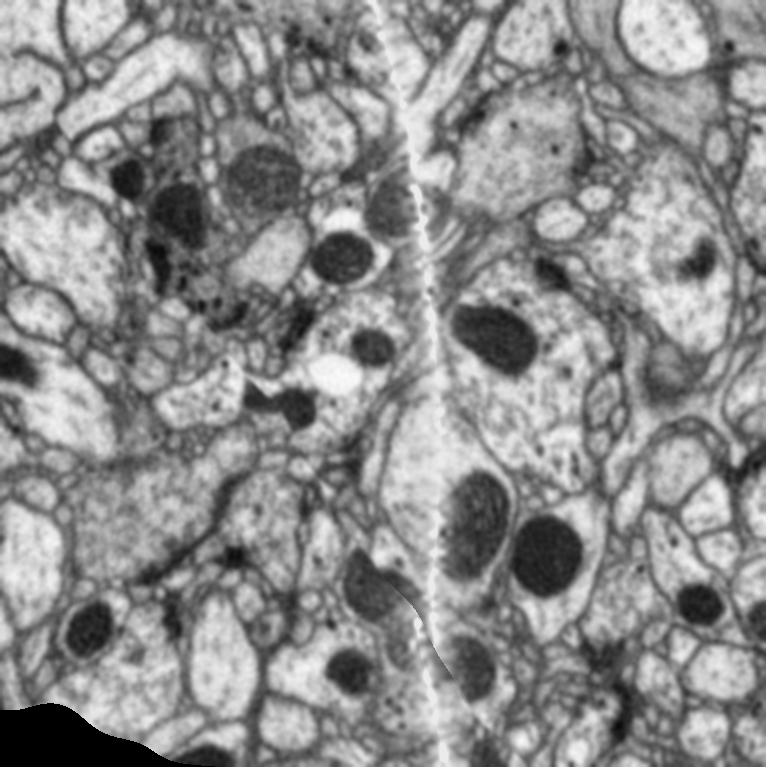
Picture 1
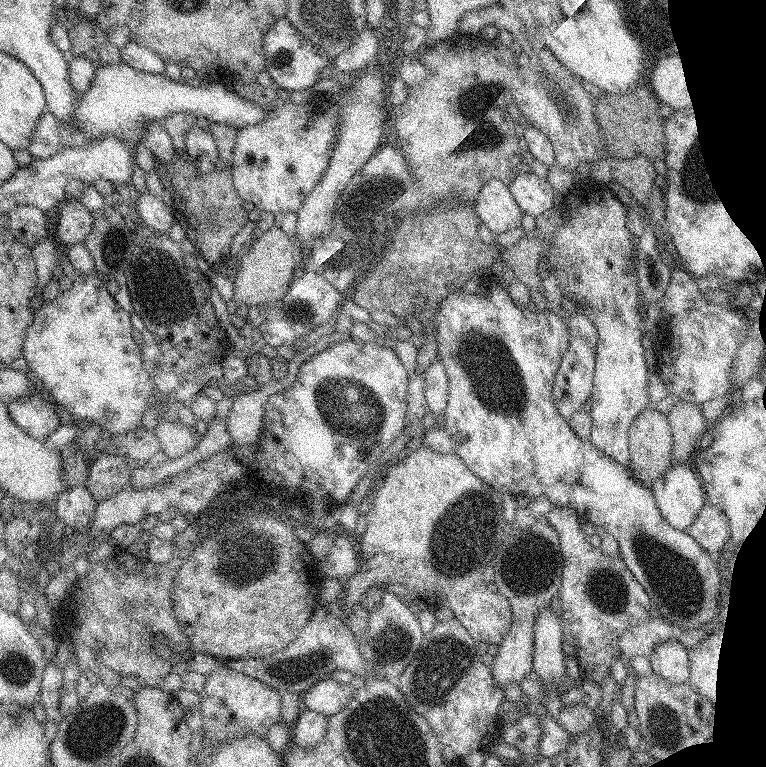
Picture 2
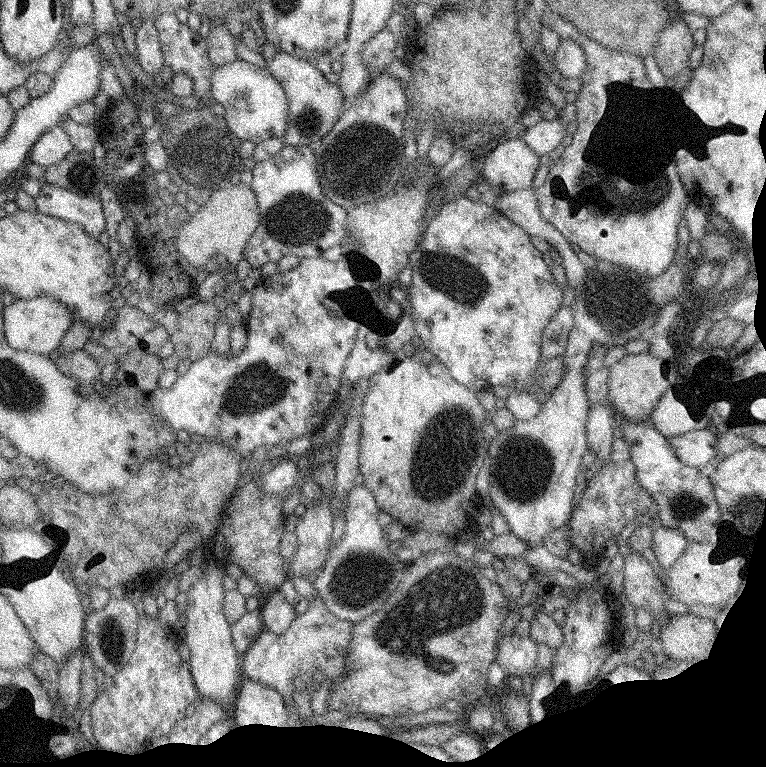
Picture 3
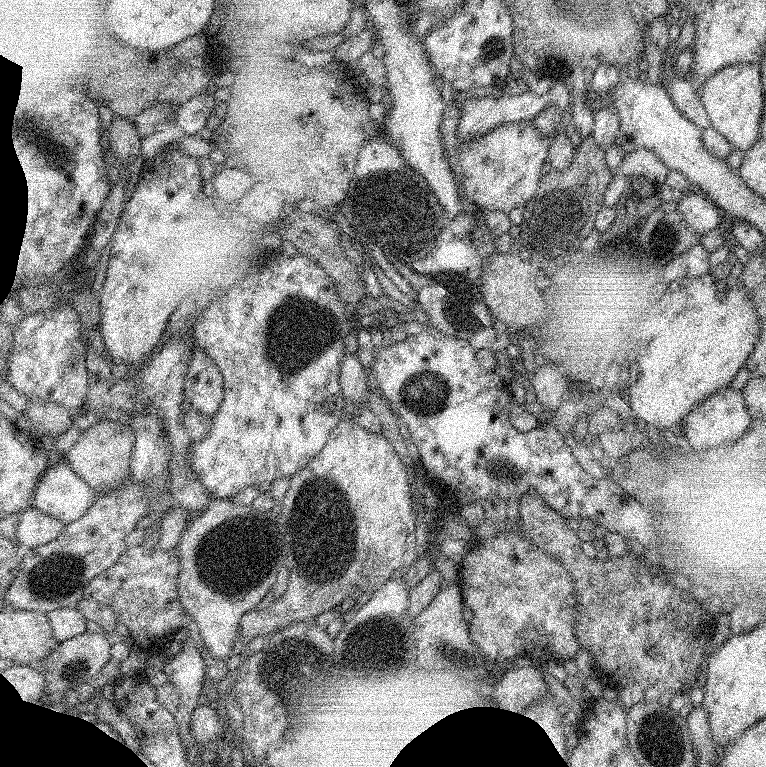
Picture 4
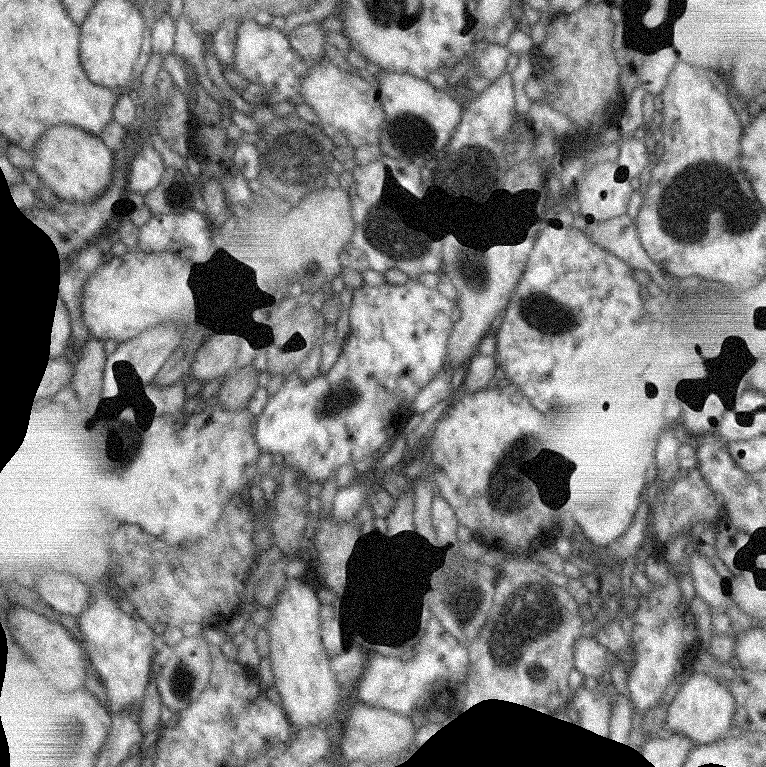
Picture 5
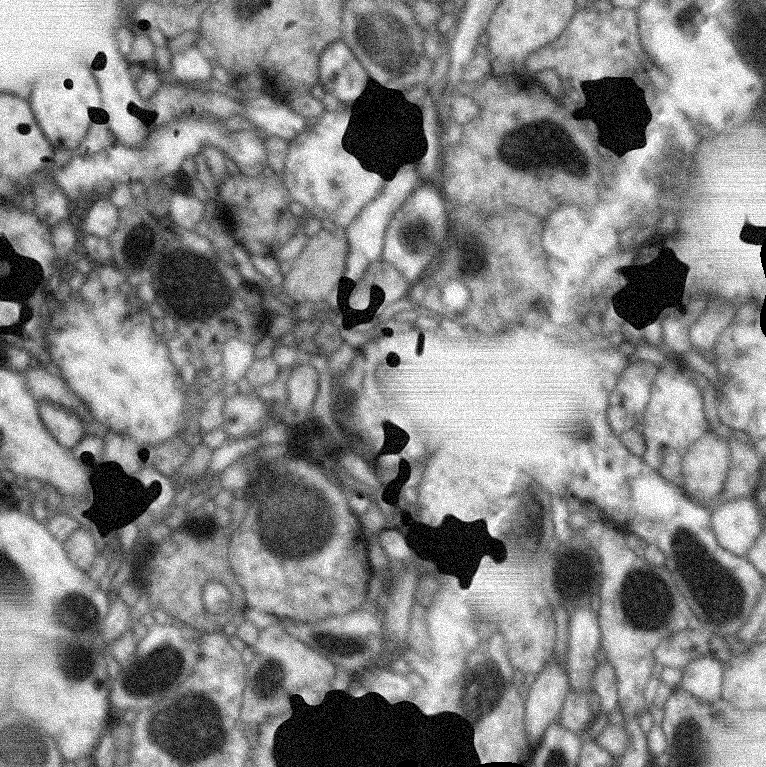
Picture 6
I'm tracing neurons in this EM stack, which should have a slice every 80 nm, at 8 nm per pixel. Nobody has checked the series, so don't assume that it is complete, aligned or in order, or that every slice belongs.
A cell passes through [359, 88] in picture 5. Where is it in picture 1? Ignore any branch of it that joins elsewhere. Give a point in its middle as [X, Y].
[325, 139]

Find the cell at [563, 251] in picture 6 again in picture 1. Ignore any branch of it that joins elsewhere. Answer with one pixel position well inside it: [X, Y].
[557, 222]

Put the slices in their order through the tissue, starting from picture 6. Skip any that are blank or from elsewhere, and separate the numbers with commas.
6, 2, 4, 1, 3, 5

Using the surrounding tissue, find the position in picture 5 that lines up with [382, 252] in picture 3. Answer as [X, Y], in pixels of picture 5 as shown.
[482, 286]

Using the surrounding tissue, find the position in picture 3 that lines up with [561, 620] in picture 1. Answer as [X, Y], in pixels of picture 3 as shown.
[547, 530]

